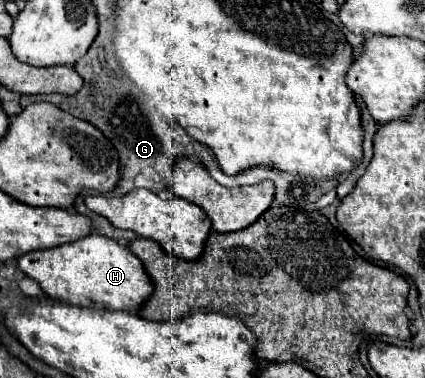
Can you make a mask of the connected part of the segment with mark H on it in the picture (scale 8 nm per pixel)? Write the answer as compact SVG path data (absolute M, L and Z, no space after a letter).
M90 233L72 243L64 243L50 249L26 253L16 259L18 267L40 283L48 297L70 301L74 305L86 305L96 309L122 309L138 311L142 301L150 297L152 283L144 273L142 263L134 253L120 245L116 239Z

